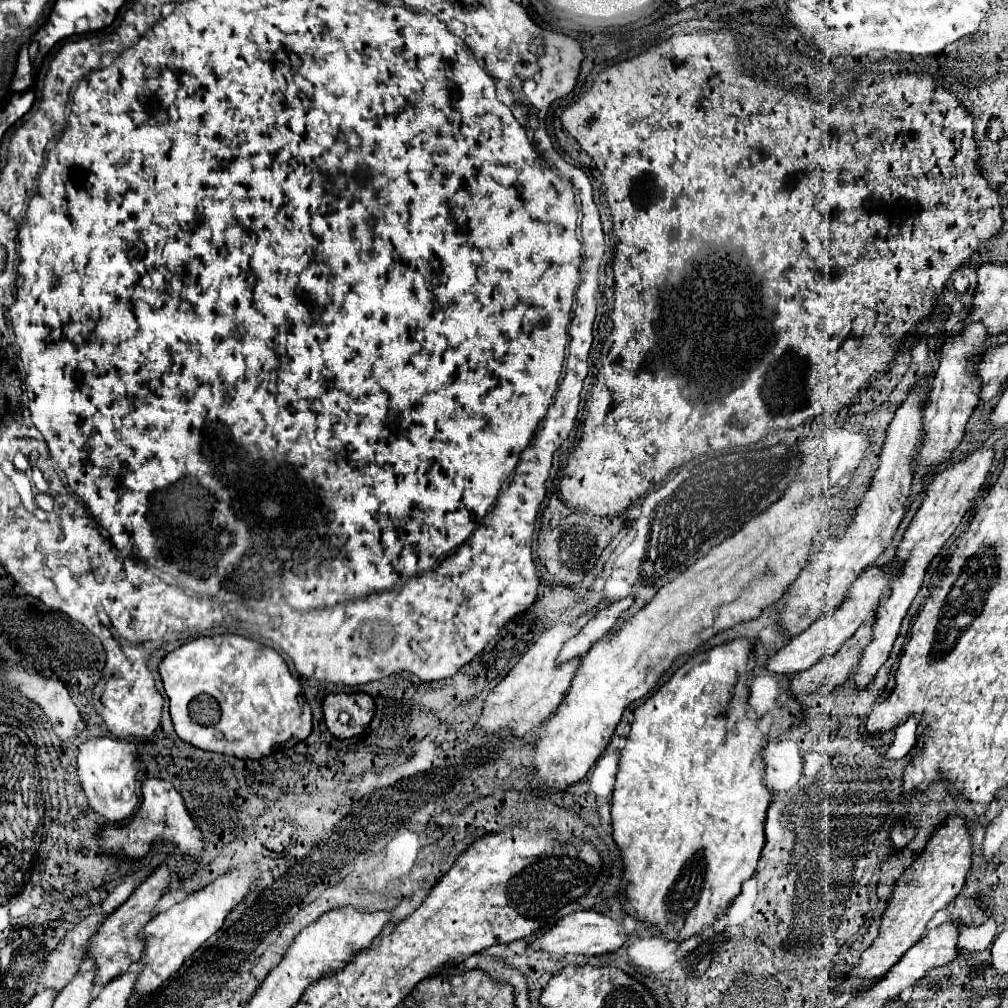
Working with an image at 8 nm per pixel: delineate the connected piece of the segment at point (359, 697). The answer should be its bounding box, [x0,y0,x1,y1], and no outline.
[322,694,374,740]

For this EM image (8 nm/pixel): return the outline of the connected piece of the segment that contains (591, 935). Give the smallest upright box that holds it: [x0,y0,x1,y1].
[528,910,626,956]

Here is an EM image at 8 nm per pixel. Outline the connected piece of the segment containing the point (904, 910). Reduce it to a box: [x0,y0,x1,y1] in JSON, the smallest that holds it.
[838,816,972,992]

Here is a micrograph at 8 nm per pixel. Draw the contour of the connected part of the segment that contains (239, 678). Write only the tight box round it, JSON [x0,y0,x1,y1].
[158,634,312,760]

